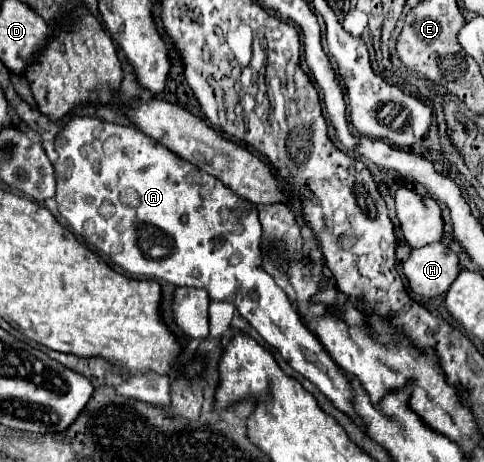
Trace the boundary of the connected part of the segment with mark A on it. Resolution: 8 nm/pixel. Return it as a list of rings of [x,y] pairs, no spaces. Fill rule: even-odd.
[[[74,117],[56,139],[56,203],[62,217],[86,243],[98,247],[116,265],[132,275],[162,279],[174,285],[206,289],[214,301],[230,301],[258,335],[280,351],[284,361],[302,377],[312,381],[336,409],[348,415],[362,431],[364,421],[354,411],[354,391],[348,377],[330,359],[320,341],[306,331],[288,295],[262,271],[260,235],[256,205],[234,195],[224,183],[206,171],[184,161],[162,143],[150,139],[134,127],[120,127],[94,117]]]

